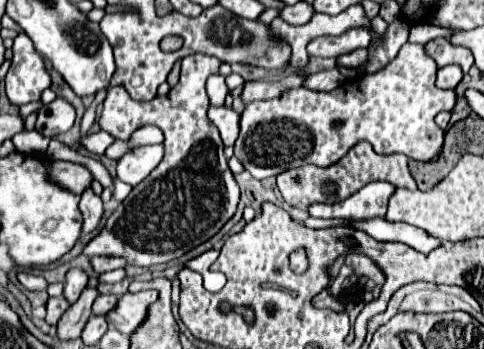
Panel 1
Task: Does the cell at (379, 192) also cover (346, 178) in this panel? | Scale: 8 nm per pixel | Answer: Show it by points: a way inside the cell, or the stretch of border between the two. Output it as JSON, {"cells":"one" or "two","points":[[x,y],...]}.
{"cells":"two","points":[[356,193],[356,191],[359,191],[362,187],[365,187],[368,183],[373,183],[376,181],[385,181],[391,183],[395,188]]}

